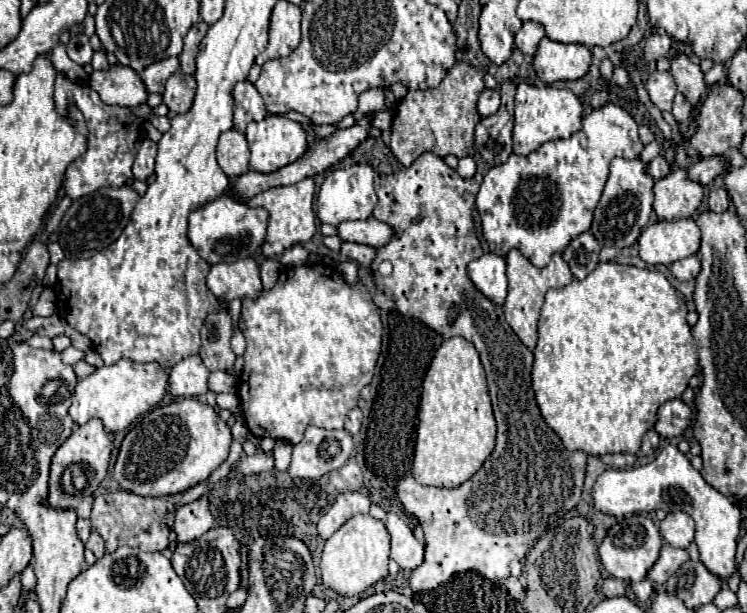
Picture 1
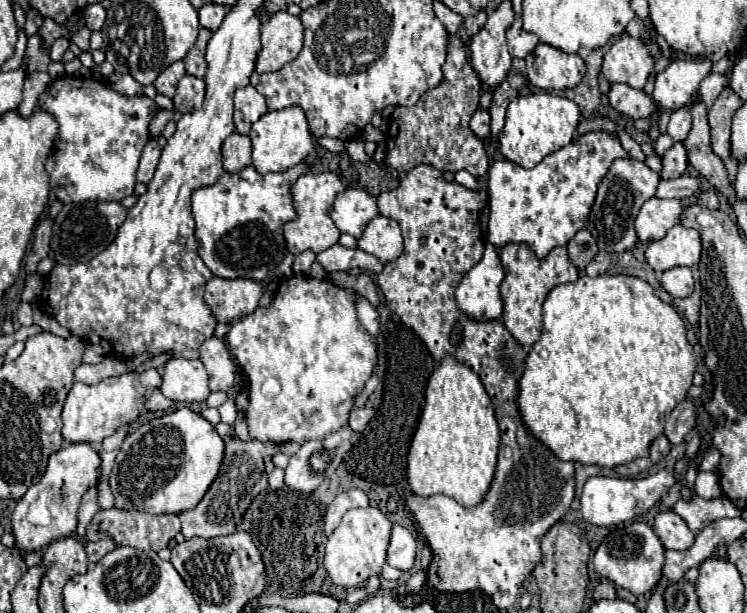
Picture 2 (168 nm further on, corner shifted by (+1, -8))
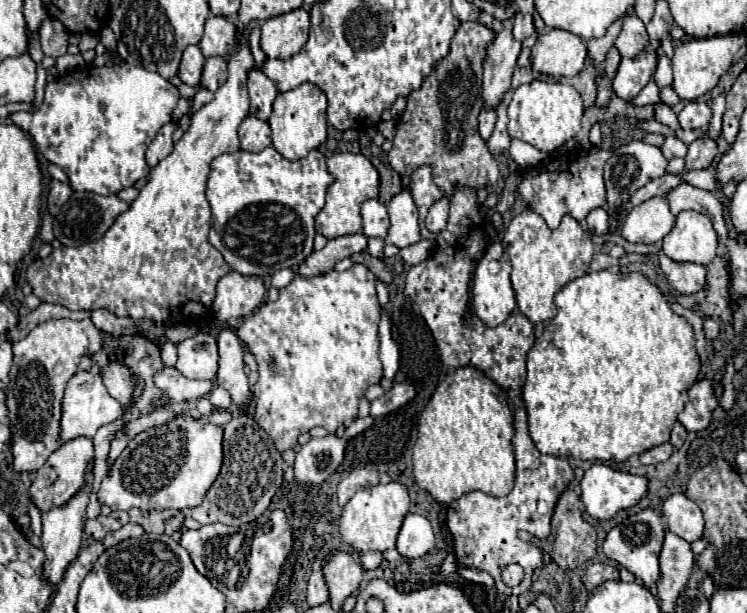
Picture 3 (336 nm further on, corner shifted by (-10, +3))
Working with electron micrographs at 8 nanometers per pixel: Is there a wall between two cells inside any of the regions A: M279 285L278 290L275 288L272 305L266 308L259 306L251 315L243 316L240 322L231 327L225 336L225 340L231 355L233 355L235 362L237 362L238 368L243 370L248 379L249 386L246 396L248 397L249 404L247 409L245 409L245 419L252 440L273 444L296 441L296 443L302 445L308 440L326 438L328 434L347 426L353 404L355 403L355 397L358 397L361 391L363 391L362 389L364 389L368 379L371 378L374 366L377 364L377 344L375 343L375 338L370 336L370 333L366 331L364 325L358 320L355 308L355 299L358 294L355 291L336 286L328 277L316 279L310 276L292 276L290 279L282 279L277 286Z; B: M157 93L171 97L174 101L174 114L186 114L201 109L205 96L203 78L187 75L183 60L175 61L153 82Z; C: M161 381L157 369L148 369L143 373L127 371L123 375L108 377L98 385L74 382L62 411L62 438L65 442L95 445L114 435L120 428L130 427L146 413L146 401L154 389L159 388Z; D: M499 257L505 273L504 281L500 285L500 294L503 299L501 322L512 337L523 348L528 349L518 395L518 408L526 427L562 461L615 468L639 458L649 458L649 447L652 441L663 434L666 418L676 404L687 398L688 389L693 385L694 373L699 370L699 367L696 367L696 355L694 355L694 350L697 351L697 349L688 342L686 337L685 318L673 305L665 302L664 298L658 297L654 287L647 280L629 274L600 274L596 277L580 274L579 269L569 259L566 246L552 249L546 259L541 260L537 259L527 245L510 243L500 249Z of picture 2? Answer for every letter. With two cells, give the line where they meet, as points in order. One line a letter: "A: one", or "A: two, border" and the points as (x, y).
A: one
B: two, border (185, 73), (177, 82), (173, 97)
C: one
D: two, border (579, 273), (575, 281), (558, 284), (547, 293), (541, 307), (541, 331), (529, 350)

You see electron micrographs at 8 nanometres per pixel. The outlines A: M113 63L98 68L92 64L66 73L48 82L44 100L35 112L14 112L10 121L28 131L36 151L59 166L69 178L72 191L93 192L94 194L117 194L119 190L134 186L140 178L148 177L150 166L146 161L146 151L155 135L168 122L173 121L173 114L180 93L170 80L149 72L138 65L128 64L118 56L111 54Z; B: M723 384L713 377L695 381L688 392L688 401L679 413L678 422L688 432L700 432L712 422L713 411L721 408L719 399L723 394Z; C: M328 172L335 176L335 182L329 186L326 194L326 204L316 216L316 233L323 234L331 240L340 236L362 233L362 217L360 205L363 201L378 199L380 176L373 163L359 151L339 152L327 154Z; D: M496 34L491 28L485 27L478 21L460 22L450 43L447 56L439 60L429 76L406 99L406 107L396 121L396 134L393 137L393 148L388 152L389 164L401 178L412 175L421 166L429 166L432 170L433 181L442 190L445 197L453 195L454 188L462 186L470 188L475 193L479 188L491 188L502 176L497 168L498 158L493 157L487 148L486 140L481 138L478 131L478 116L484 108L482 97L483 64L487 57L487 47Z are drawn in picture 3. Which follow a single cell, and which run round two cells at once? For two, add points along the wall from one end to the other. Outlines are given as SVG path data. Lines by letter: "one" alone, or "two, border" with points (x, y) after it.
A: one
B: one
C: one
D: one

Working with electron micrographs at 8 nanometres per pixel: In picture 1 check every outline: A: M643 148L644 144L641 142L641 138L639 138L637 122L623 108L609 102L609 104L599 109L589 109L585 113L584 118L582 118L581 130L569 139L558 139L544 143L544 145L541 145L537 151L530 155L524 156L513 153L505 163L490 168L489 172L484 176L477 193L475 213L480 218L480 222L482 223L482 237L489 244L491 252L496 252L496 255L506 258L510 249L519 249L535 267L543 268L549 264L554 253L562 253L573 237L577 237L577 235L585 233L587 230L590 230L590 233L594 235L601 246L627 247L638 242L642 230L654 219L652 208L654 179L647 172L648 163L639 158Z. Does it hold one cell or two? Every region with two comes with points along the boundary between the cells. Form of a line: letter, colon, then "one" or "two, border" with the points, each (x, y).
A: two, border (638, 158), (628, 159), (617, 156), (610, 162), (606, 181), (593, 209), (590, 229)

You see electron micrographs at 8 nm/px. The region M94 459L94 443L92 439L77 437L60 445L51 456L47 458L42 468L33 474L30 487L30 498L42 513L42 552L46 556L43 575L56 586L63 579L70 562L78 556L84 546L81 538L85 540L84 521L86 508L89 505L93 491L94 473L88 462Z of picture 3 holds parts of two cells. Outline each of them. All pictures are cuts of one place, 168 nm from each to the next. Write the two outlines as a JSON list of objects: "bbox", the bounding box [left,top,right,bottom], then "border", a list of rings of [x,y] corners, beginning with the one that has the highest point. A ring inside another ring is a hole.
[{"bbox":[30,437,94,513],"border":[[[84,437],[69,440],[51,453],[42,468],[33,474],[30,498],[32,503],[36,504],[36,508],[39,508],[41,513],[47,512],[50,508],[63,506],[75,496],[85,484],[84,476],[90,470],[88,462],[91,459],[94,459],[94,443],[92,439]]]},{"bbox":[40,469,94,586],"border":[[[90,469],[84,476],[85,484],[83,488],[81,488],[75,496],[63,504],[63,506],[50,508],[47,512],[42,513],[43,534],[40,540],[43,543],[42,552],[46,556],[43,575],[44,578],[56,586],[62,581],[63,575],[65,575],[65,571],[67,571],[70,562],[75,560],[80,549],[84,546],[84,542],[81,543],[81,538],[85,540],[84,521],[86,519],[86,508],[89,505],[93,491],[93,479],[94,473]]]}]

